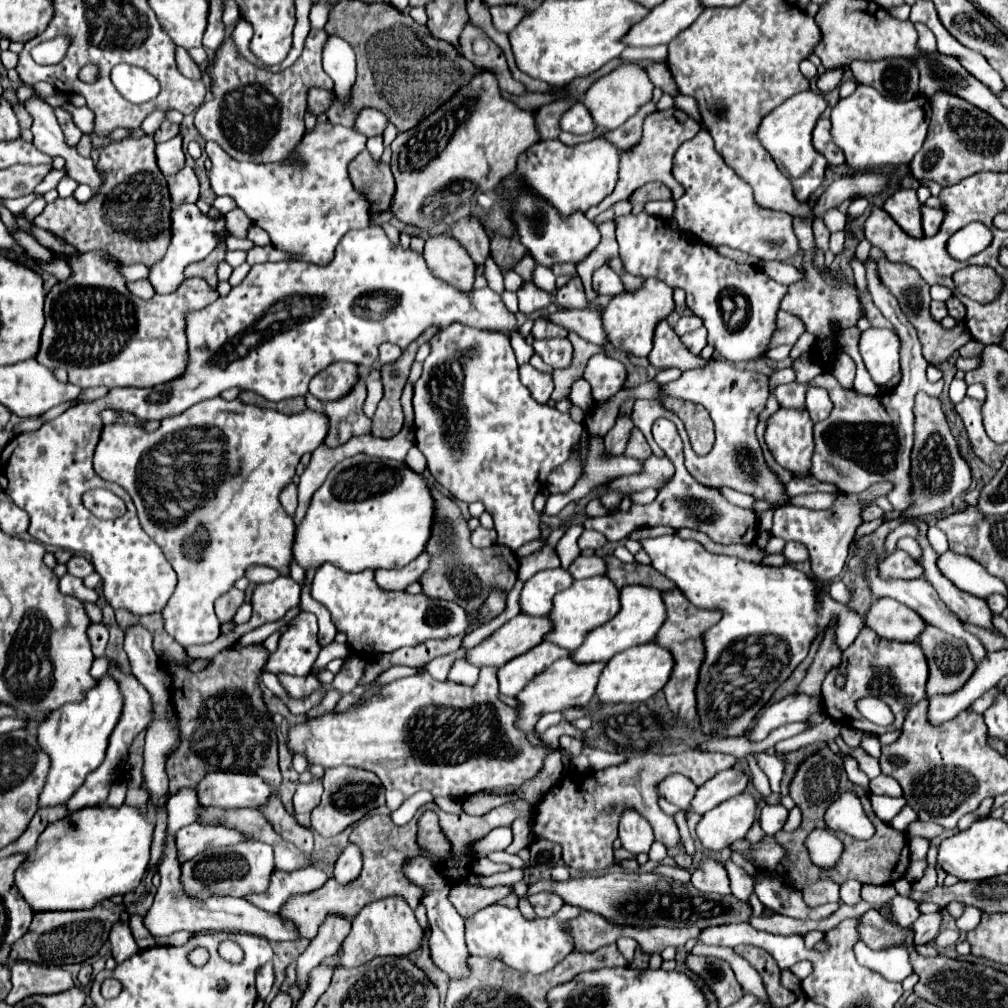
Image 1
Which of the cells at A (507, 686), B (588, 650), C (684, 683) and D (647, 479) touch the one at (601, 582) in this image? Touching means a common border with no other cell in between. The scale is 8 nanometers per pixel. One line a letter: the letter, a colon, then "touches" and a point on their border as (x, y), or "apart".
A: touches (558, 645)
B: touches (602, 623)
C: apart
D: apart

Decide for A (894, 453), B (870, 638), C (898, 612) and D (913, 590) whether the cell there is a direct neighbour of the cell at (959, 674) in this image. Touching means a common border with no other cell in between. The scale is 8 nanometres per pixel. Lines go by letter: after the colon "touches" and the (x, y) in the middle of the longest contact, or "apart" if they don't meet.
A: apart
B: touches (927, 668)
C: touches (921, 632)
D: touches (956, 638)

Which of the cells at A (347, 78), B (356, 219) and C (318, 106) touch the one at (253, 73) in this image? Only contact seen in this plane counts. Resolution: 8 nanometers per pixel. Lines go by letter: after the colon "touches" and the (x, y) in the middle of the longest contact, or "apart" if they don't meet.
A: touches (322, 64)
B: touches (251, 160)
C: touches (315, 86)

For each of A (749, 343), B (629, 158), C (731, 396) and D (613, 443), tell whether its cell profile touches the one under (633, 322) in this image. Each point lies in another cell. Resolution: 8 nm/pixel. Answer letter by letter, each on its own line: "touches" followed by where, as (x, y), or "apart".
A: touches (661, 281)
B: apart
C: apart
D: apart

